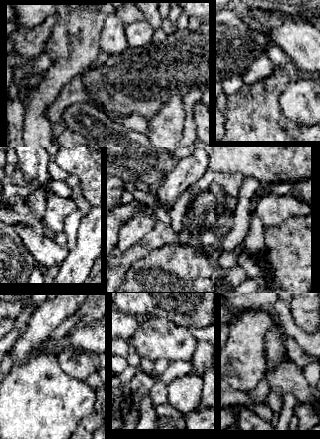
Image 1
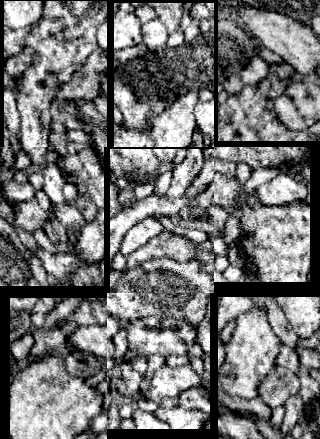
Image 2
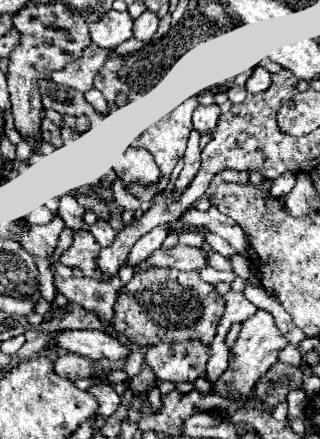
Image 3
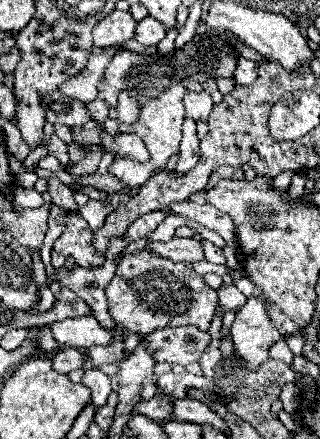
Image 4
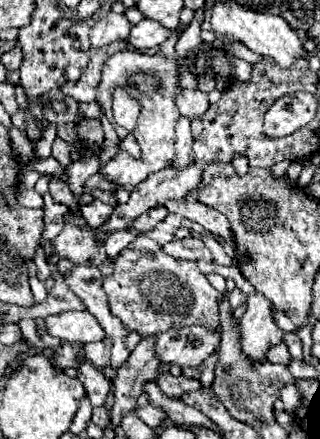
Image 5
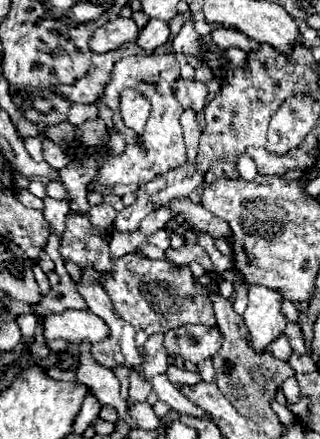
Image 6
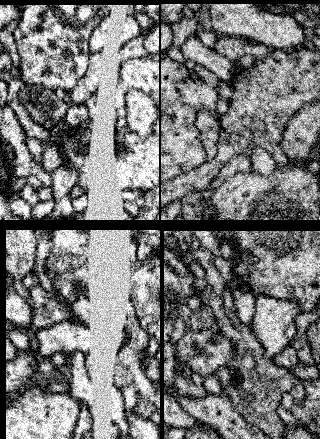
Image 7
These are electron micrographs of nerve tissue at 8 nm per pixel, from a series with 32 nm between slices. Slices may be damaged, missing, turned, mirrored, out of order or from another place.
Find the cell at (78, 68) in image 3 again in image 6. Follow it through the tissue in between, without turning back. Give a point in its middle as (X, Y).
(89, 88)

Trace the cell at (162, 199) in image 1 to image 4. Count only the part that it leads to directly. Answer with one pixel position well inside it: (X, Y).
(189, 145)

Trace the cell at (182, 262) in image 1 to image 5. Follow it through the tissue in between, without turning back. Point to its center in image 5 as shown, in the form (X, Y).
(153, 291)

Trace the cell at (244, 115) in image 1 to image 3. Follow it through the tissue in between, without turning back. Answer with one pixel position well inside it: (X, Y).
(246, 139)

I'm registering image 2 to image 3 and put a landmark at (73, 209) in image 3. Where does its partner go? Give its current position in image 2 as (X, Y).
(57, 182)

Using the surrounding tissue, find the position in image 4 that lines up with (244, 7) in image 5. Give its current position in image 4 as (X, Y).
(242, 4)

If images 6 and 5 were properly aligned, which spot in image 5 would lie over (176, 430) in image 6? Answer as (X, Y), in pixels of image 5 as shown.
(168, 437)

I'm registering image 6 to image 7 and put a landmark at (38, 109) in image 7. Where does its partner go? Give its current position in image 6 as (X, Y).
(31, 108)

